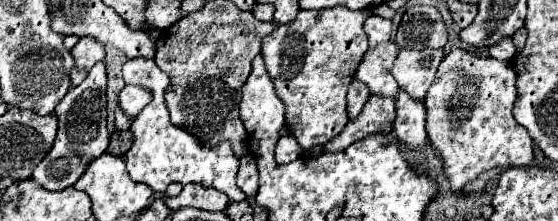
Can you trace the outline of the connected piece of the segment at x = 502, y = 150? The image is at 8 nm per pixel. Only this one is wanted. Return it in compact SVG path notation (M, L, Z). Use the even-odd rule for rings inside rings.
M454 46L438 66L436 78L426 92L426 132L444 162L444 174L450 180L452 192L460 192L478 174L492 168L526 168L534 160L532 138L526 128L520 126L512 116L512 106L516 102L516 72L508 62L494 60L490 56L480 56L472 50L462 50Z

